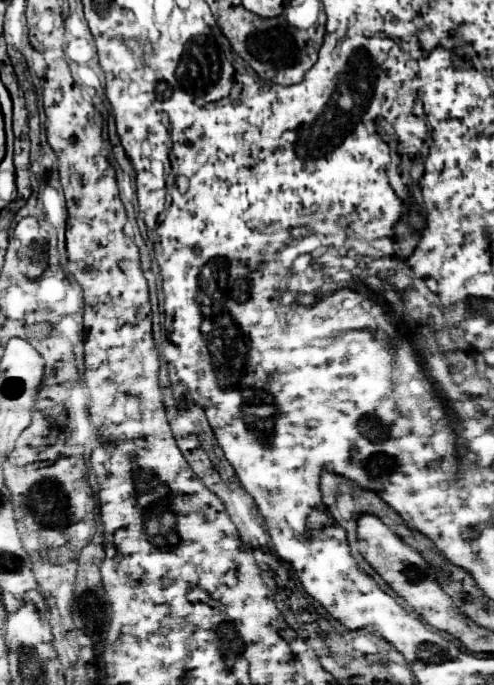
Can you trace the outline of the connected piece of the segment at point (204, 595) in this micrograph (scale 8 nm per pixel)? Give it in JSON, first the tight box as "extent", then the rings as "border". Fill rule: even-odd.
{"extent":[187,588,221,607],"border":[[[193,588],[187,594],[187,599],[192,603],[195,603],[197,601],[203,601],[204,603],[209,603],[211,607],[214,607],[214,603],[216,602],[221,603],[221,601],[217,601],[217,599],[213,599],[213,597],[209,595],[209,591],[205,591],[204,589],[201,588]]]}

